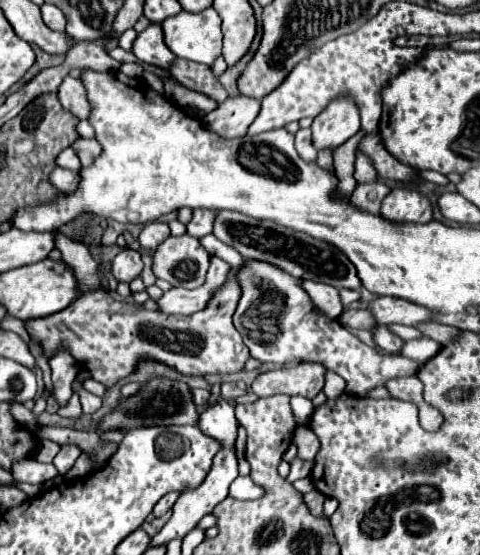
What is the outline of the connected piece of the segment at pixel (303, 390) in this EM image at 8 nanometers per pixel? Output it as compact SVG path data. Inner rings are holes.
M299 363L289 369L261 373L253 383L253 393L257 397L285 393L313 399L325 385L325 373L327 369L321 363Z

